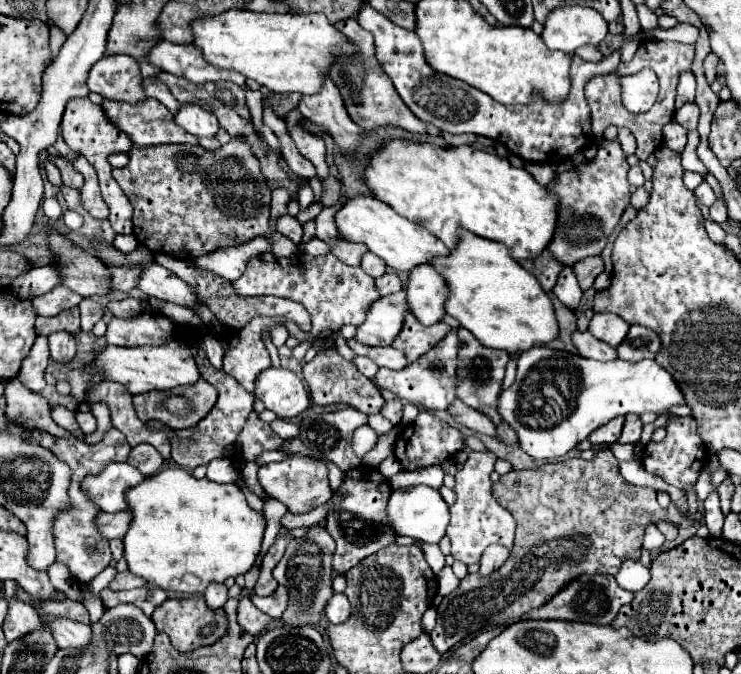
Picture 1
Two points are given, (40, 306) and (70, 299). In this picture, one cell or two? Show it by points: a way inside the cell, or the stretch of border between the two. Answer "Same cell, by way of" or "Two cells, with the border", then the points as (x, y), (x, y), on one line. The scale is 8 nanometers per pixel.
Same cell, by way of (55, 302)

